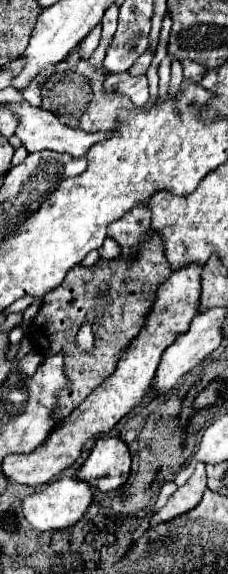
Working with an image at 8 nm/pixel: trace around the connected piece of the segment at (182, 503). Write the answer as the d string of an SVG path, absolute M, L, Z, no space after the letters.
M198 462L196 472L188 478L186 484L182 484L166 502L164 508L160 508L158 512L152 514L150 524L158 524L158 522L166 522L178 514L188 512L190 508L194 508L200 500L202 500L202 492L206 490L206 472L204 472L204 464Z

